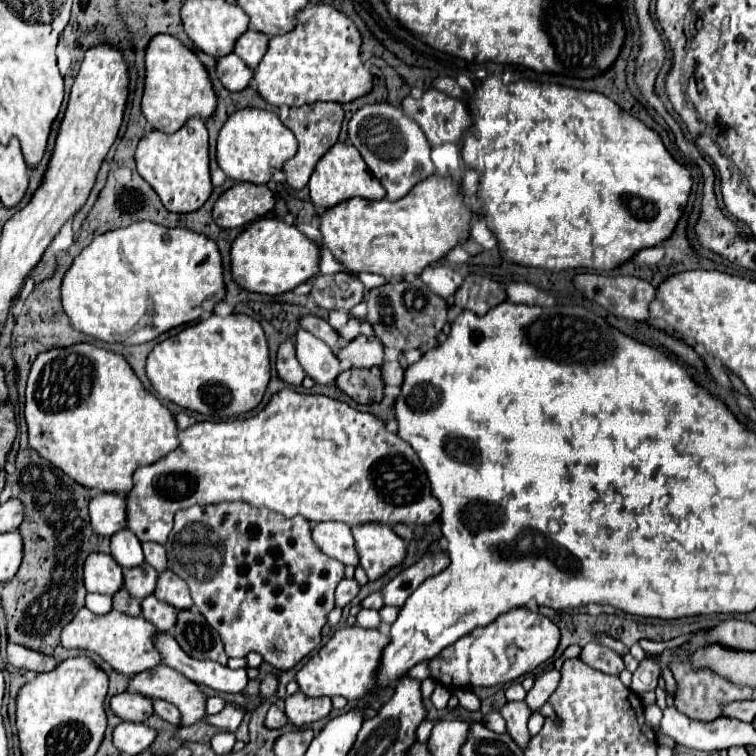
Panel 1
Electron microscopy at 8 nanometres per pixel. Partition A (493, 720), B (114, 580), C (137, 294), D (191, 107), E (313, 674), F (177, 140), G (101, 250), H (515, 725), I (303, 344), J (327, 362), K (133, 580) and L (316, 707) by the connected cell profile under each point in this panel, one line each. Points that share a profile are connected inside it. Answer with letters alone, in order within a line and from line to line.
A
B
C G
D
E
F
H
I J
K
L

